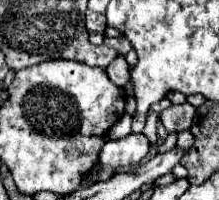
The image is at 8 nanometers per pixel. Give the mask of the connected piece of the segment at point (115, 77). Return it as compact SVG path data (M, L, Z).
M124 55L116 57L116 59L106 67L106 73L108 73L110 81L116 83L116 85L120 85L120 87L124 87L124 85L130 81L130 73L128 73L128 71L130 71L130 65L126 63Z

